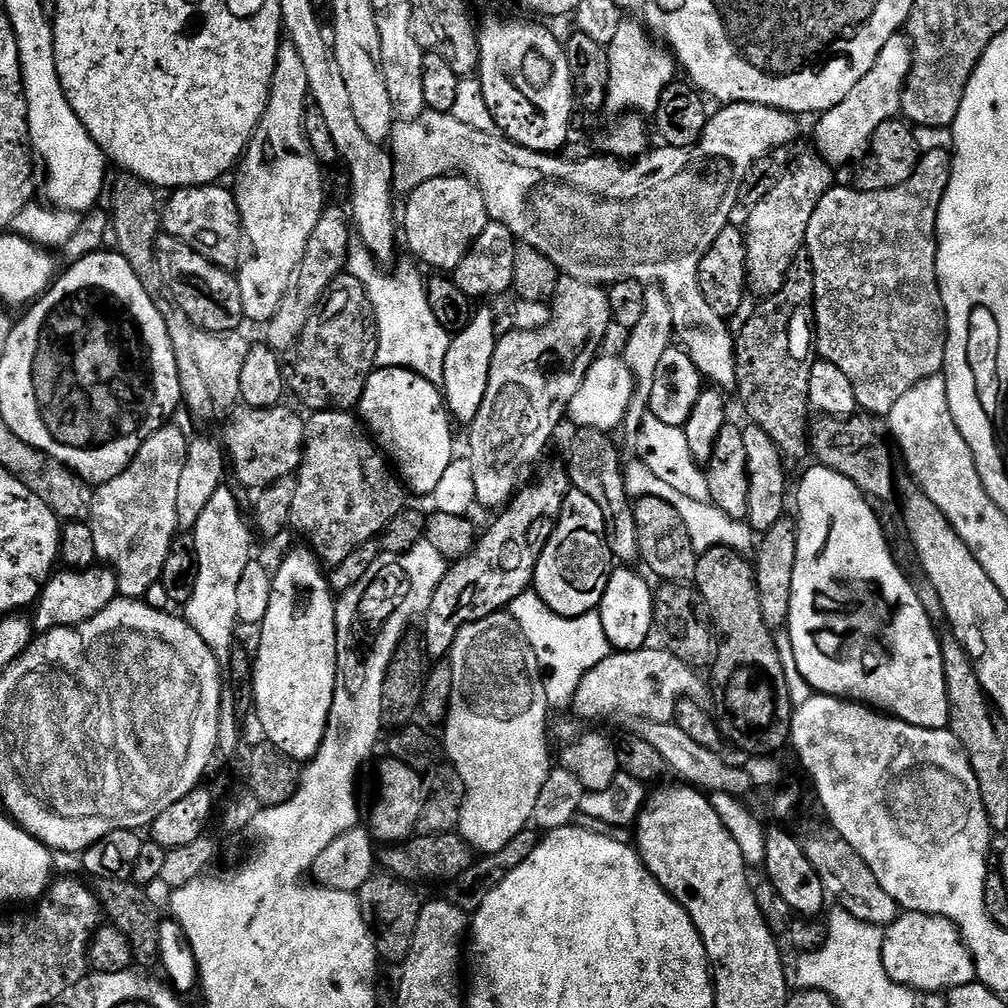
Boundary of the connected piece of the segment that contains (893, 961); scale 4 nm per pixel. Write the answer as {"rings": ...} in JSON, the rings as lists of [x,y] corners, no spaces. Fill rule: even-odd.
{"rings":[[[901,911],[893,924],[883,929],[882,962],[886,974],[903,988],[910,988],[917,994],[947,993],[958,986],[966,986],[976,980],[976,963],[970,950],[960,938],[960,929],[941,916]]]}

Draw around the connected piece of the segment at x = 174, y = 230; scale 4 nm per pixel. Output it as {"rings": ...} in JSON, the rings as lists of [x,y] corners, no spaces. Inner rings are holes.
{"rings":[[[219,183],[203,184],[197,188],[178,188],[171,193],[172,196],[168,201],[163,201],[162,207],[159,209],[159,227],[163,229],[167,235],[178,238],[182,242],[186,242],[186,246],[190,246],[198,254],[202,254],[202,258],[206,258],[210,262],[214,262],[220,268],[229,270],[235,269],[241,263],[240,244],[242,248],[242,229],[240,227],[240,215],[236,213],[236,201],[227,187],[220,188]]]}

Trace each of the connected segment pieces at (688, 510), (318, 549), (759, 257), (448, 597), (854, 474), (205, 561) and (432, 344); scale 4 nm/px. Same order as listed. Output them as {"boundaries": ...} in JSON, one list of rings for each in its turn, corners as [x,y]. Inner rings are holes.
{"boundaries":[[[[640,460],[628,463],[624,469],[624,485],[629,499],[637,500],[642,497],[662,498],[663,501],[670,502],[682,517],[682,522],[686,525],[687,536],[697,555],[706,553],[712,548],[728,548],[733,552],[745,553],[751,551],[756,544],[756,533],[745,521],[730,519],[722,511],[714,507],[712,503],[697,502],[671,488],[667,483],[656,477],[648,470]]],[[[332,409],[309,417],[304,425],[304,457],[295,473],[297,490],[290,524],[304,535],[303,543],[321,565],[335,566],[346,562],[358,546],[376,540],[390,518],[404,511],[406,488],[353,413]]],[[[819,155],[804,156],[797,164],[781,171],[776,185],[762,198],[762,202],[751,205],[748,228],[743,229],[746,242],[746,288],[759,298],[773,296],[784,285],[790,266],[801,255],[806,238],[806,226],[818,210],[818,202],[824,197],[830,185],[824,181],[824,172],[829,165]]],[[[563,467],[546,469],[544,477],[537,484],[532,484],[529,488],[527,486],[521,487],[507,507],[497,515],[501,516],[485,532],[483,529],[482,535],[477,539],[470,555],[455,561],[449,567],[438,590],[434,590],[434,598],[422,617],[422,625],[424,624],[423,650],[433,661],[443,661],[451,653],[454,638],[467,624],[478,622],[496,612],[505,611],[514,602],[514,598],[518,598],[518,594],[532,588],[532,579],[536,573],[538,558],[542,554],[550,534],[554,534],[556,520],[562,510],[562,502],[568,496],[569,491],[568,474]]],[[[817,415],[810,424],[810,452],[823,467],[834,470],[860,487],[865,496],[876,500],[893,499],[897,477],[892,477],[892,458],[884,440],[861,418]]],[[[221,486],[206,502],[202,518],[198,518],[194,529],[196,557],[198,558],[198,586],[182,612],[192,629],[210,646],[210,650],[222,662],[228,662],[232,656],[232,647],[236,644],[238,618],[238,581],[242,579],[242,570],[246,570],[248,561],[253,559],[252,536],[248,533],[250,524],[240,513],[240,504],[228,486]],[[248,522],[248,524],[247,524]],[[185,612],[185,613],[184,613]]],[[[352,246],[348,249],[347,275],[358,278],[358,282],[362,282],[372,303],[372,312],[376,316],[377,365],[381,368],[408,368],[410,371],[417,372],[422,378],[426,378],[427,382],[440,386],[444,382],[446,350],[448,349],[450,332],[449,329],[442,327],[438,318],[434,318],[434,310],[430,310],[430,302],[428,301],[425,277],[420,277],[419,270],[421,271],[421,269],[416,268],[404,264],[393,276],[387,276],[386,273],[379,272],[380,268],[376,260],[363,246]]]]}

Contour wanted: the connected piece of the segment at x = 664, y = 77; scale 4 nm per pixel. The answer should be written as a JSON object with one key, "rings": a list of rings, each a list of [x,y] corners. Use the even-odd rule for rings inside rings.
{"rings":[[[632,18],[621,19],[617,33],[614,34],[612,42],[607,47],[607,64],[610,68],[609,79],[606,88],[606,102],[603,109],[610,116],[625,115],[629,112],[635,112],[644,116],[653,115],[661,100],[662,92],[666,90],[666,86],[675,81],[675,72],[678,72],[678,65],[675,57],[663,47],[657,48],[656,43],[639,21]]]}

